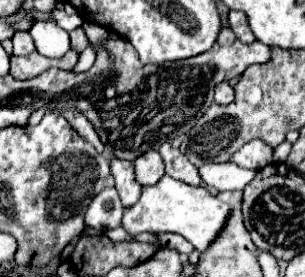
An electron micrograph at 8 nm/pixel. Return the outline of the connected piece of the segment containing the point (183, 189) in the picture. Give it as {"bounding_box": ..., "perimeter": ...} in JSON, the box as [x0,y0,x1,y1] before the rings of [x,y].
{"bounding_box":[122,176,230,252],"perimeter":[[[162,176],[162,180],[154,186],[144,186],[140,200],[132,208],[124,210],[122,228],[130,236],[136,236],[140,232],[174,232],[184,236],[196,250],[204,252],[208,244],[218,236],[228,214],[230,206],[220,202],[204,186],[190,186],[170,176]]]}

